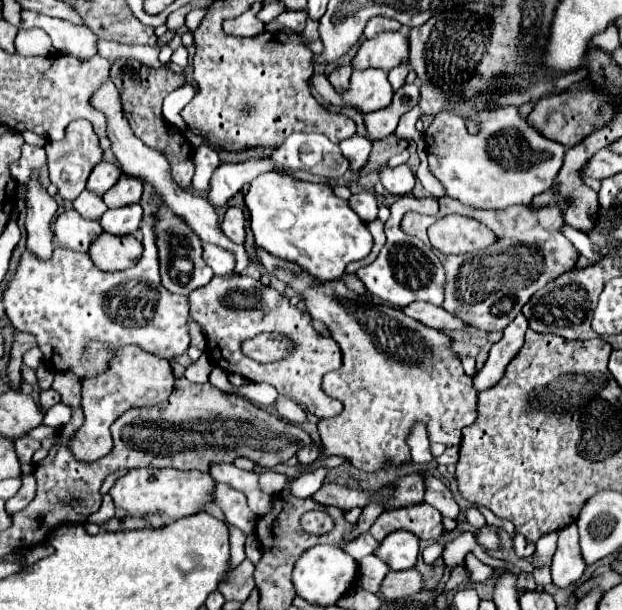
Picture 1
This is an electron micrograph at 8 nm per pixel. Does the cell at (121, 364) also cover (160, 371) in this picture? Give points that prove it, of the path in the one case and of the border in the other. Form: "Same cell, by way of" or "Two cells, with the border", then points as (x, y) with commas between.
Same cell, by way of (141, 379)

